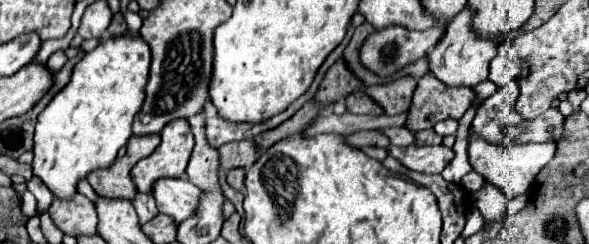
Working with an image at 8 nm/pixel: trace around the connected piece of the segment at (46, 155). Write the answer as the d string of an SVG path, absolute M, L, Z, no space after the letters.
M125 33L125 35L119 35L119 37L109 37L105 35L99 45L91 51L91 53L85 53L83 59L73 67L73 73L71 73L71 79L69 83L49 101L49 105L41 111L39 115L39 121L37 121L37 127L35 127L35 147L33 147L33 153L35 153L35 159L33 159L33 173L39 175L43 179L43 183L51 189L51 193L55 197L61 197L61 199L69 199L77 189L77 181L79 179L85 179L89 171L93 169L99 169L99 167L109 167L115 157L117 157L117 151L127 143L127 139L131 137L131 125L133 125L133 117L139 113L139 109L143 107L143 99L145 99L145 91L143 87L147 85L147 79L149 79L149 63L151 63L151 47L147 47L147 43L141 39L141 35L133 37L131 33Z

